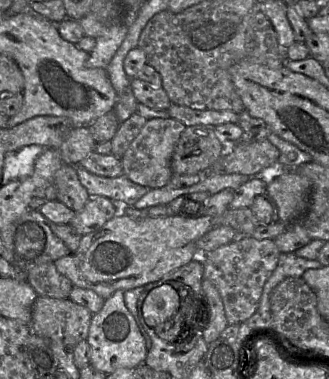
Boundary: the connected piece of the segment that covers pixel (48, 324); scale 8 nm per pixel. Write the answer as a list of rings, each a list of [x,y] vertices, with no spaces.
[[[38,296],[32,309],[31,330],[46,340],[60,340],[72,349],[87,339],[92,313],[69,299]]]

